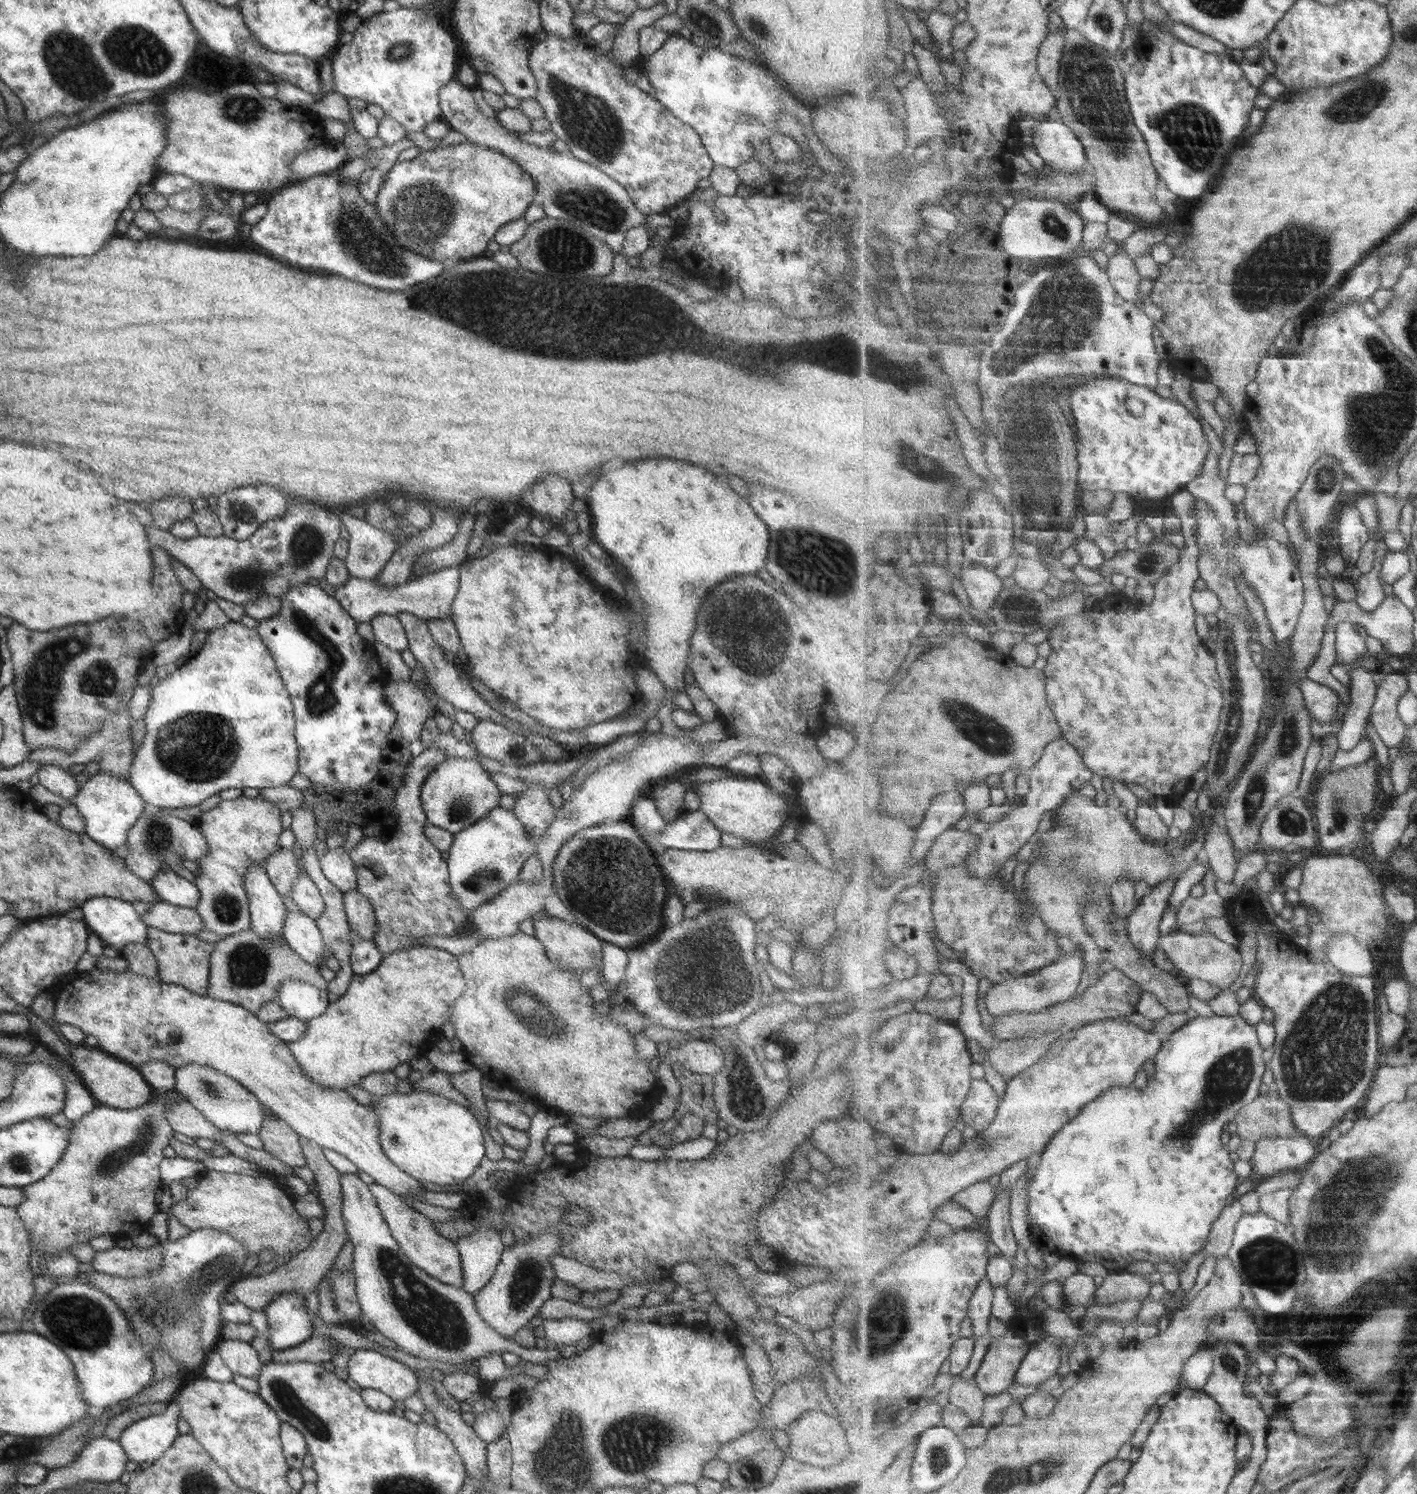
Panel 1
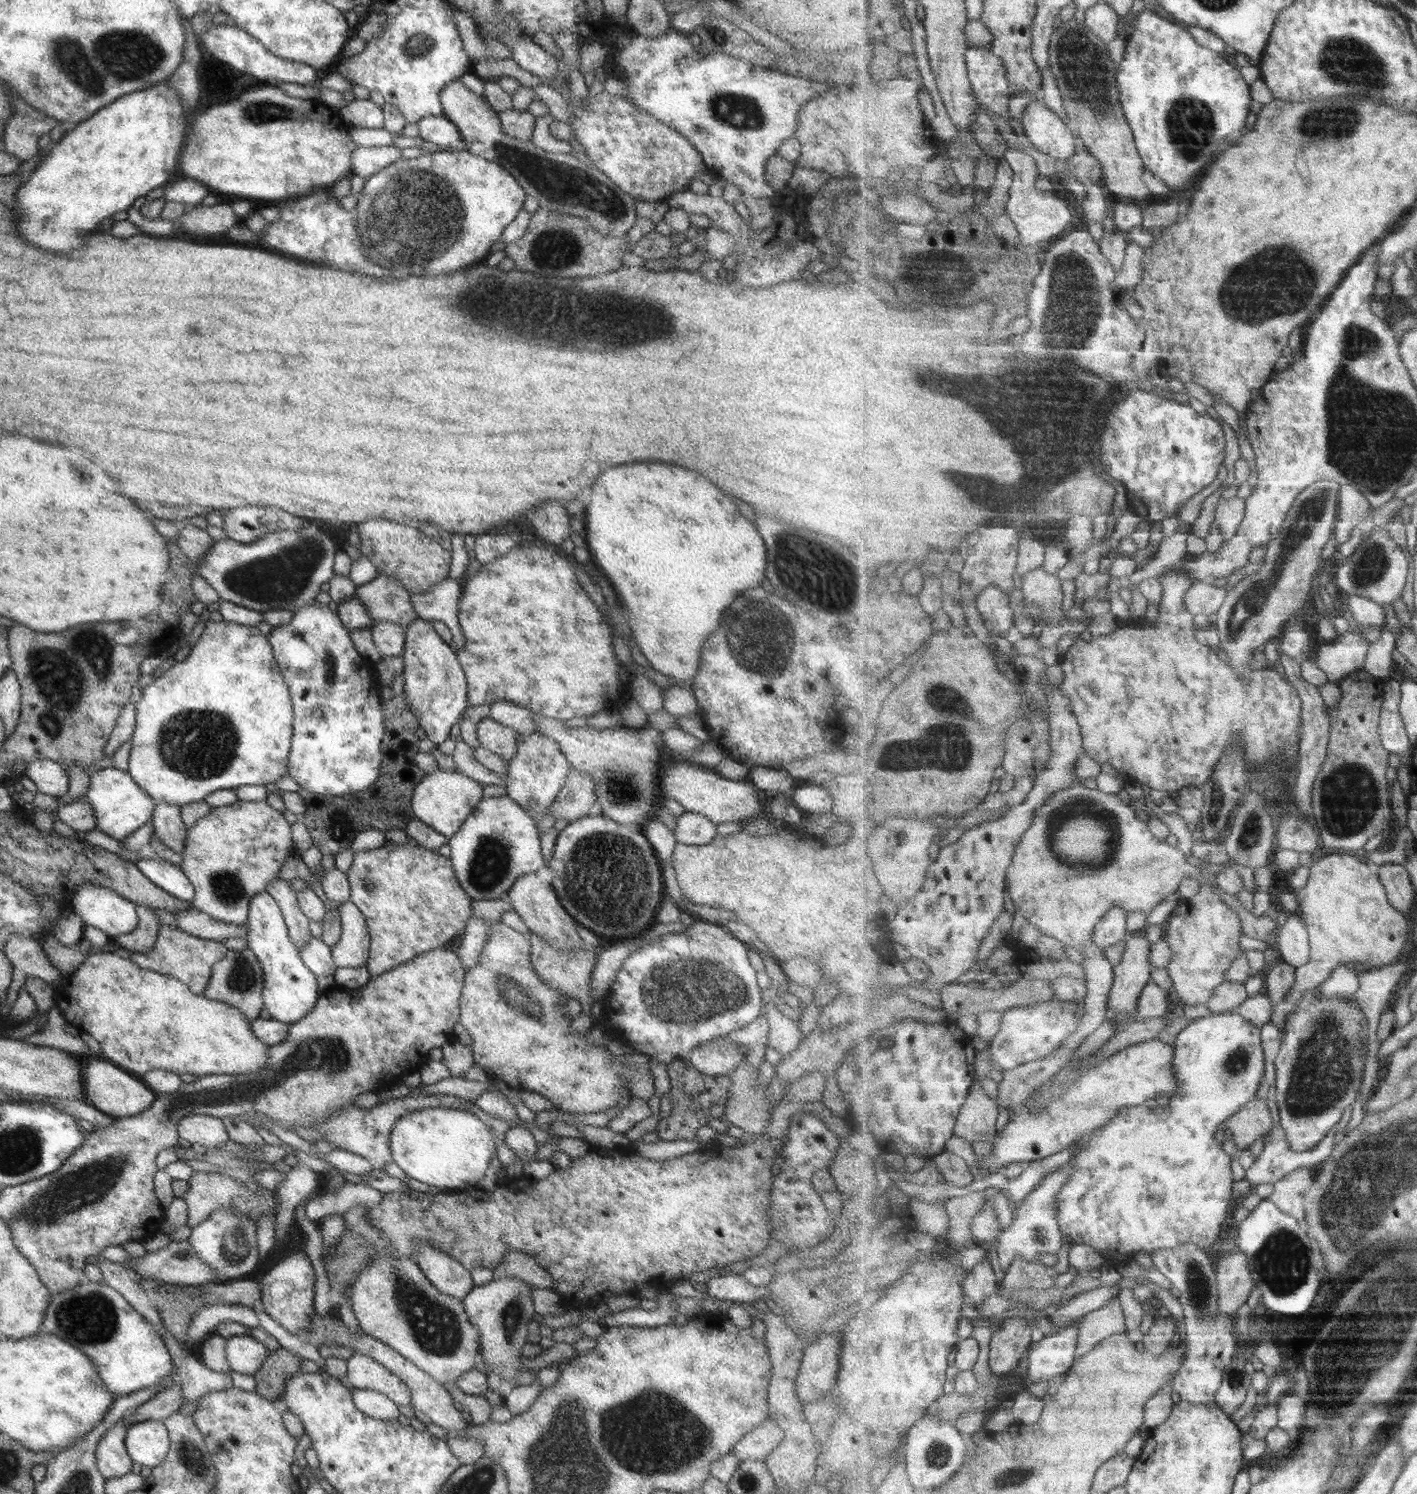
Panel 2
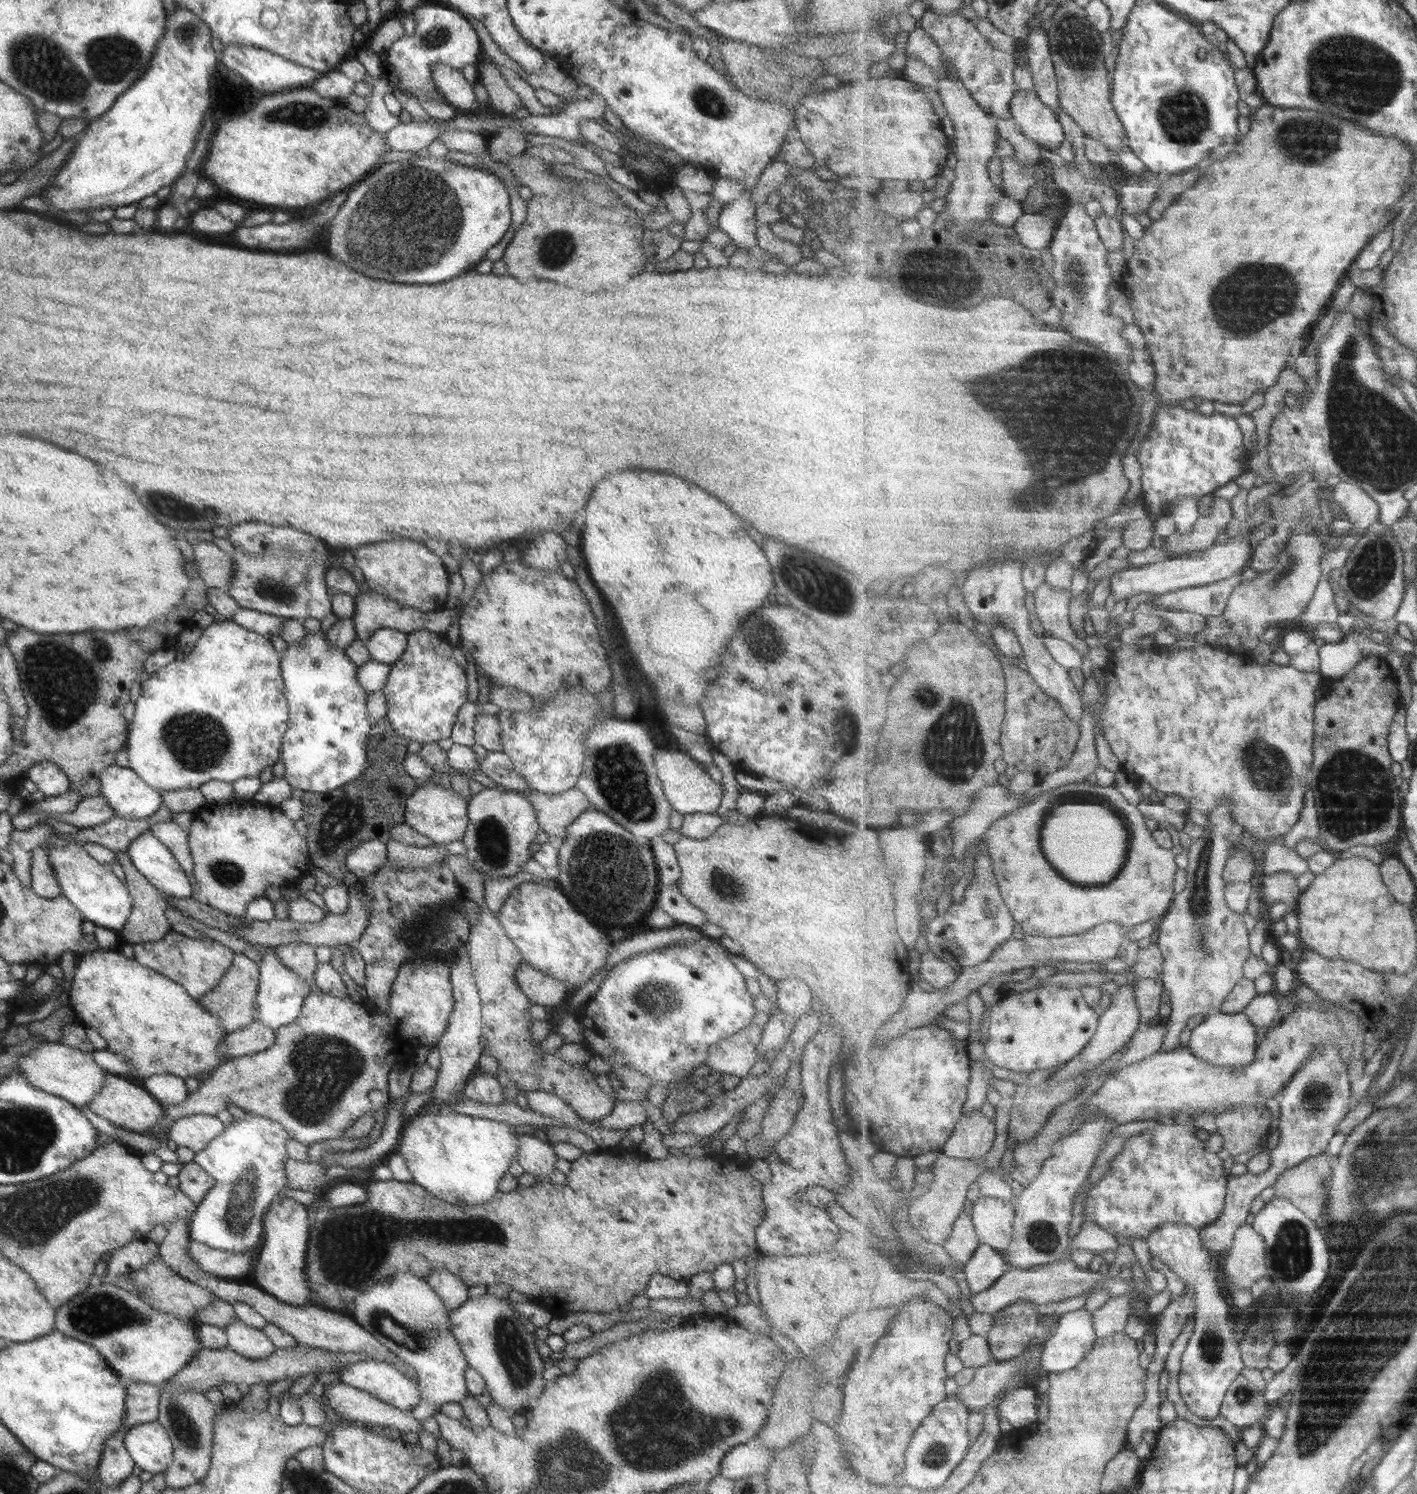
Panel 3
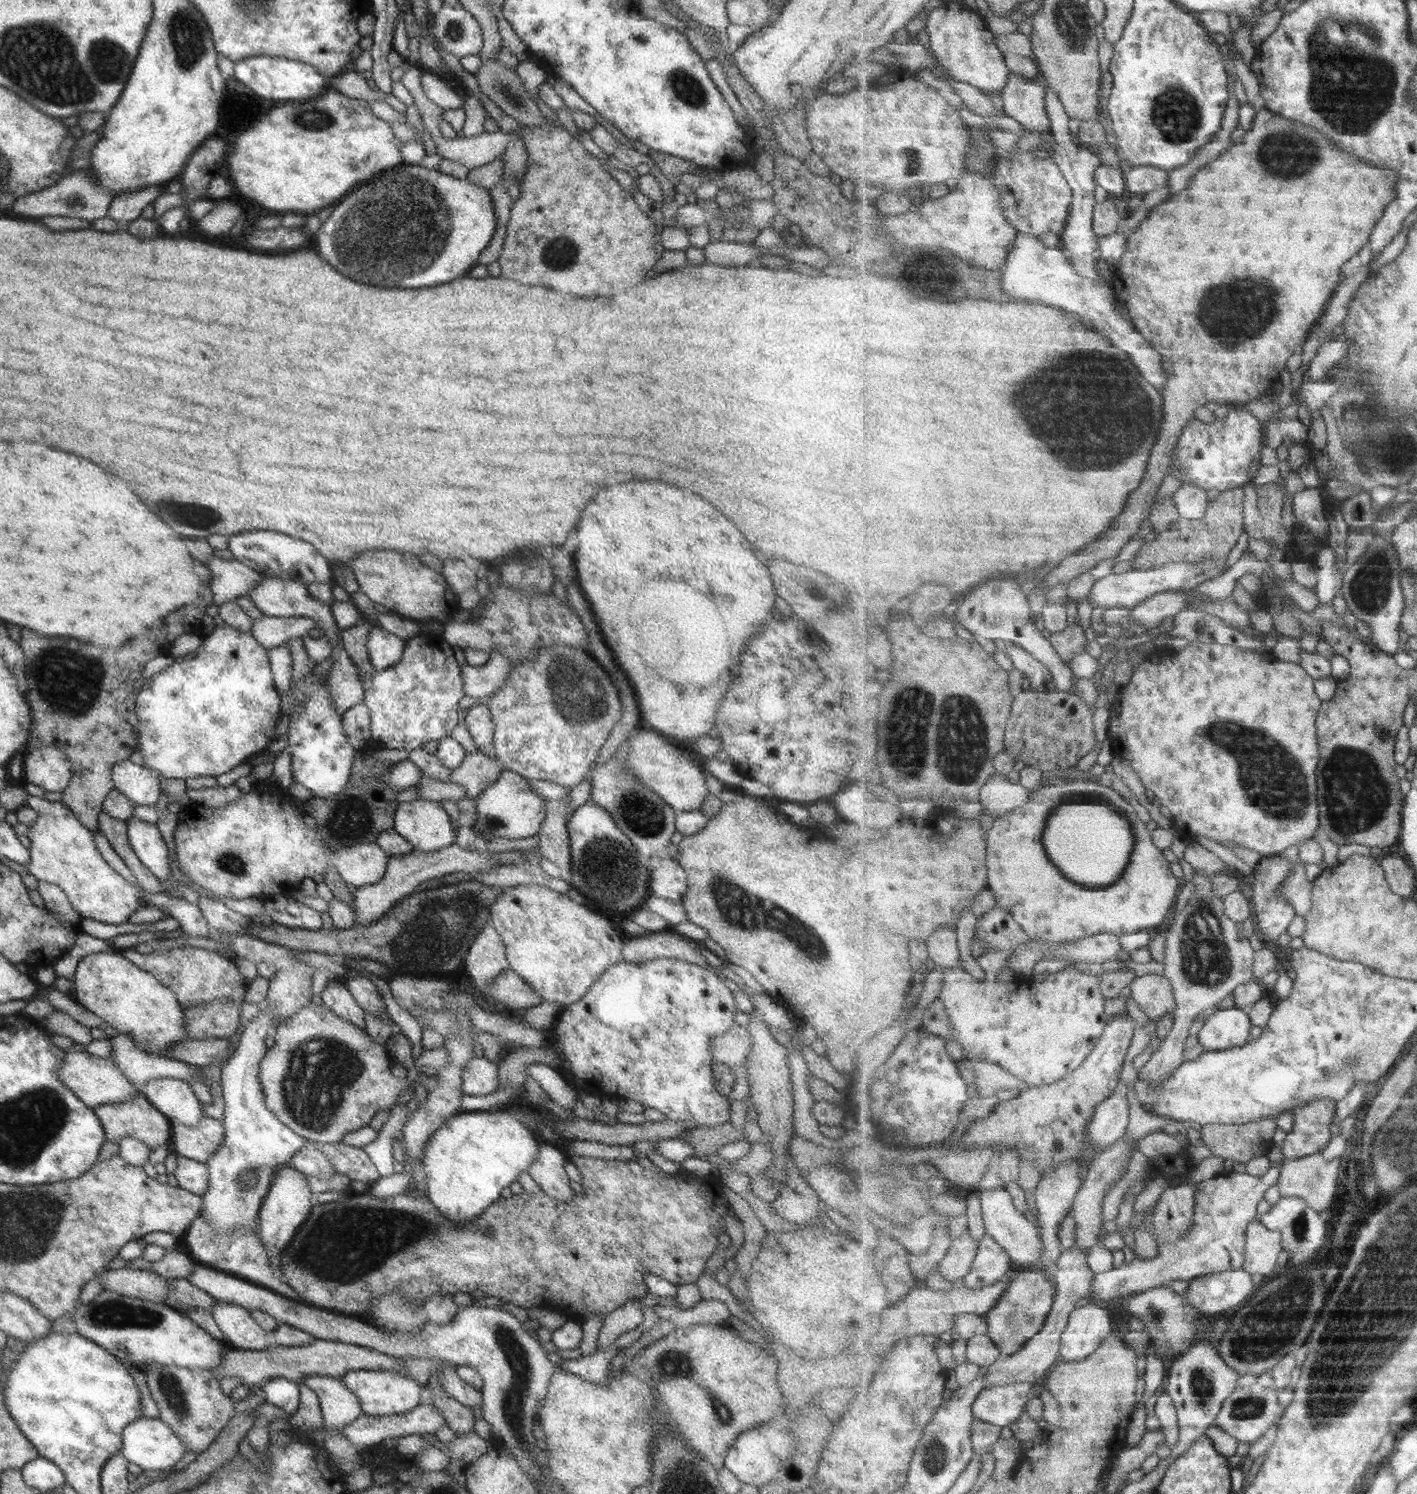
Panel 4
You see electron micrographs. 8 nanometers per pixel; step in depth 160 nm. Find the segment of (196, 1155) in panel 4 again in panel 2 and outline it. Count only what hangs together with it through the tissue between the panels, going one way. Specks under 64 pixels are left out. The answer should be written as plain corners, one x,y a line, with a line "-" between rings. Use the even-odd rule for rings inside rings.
187,1115
180,1119
176,1126
179,1138
190,1144
201,1144
208,1150
225,1144
227,1133
221,1120
204,1115

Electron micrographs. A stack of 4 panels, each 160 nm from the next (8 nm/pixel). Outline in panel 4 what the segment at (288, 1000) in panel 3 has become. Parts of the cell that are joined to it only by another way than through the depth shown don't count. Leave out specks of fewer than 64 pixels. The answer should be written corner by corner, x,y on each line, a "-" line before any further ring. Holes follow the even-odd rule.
267,1002
261,1003
259,1015
243,1027
237,1047
220,1069
220,1086
225,1102
222,1120
224,1141
210,1154
205,1164
208,1185
200,1197
202,1206
199,1210
199,1215
216,1233
230,1233
239,1225
255,1228
257,1213
272,1174
279,1167
289,1165
293,1153
309,1141
275,1119
263,1102
258,1066
267,1051
264,1044
267,1030
276,1026
274,1018
275,1013
267,1007
-
342,1142
332,1145
318,1144
318,1147
321,1147
320,1151
328,1158
336,1172
351,1181
372,1184
381,1177
363,1149
351,1148

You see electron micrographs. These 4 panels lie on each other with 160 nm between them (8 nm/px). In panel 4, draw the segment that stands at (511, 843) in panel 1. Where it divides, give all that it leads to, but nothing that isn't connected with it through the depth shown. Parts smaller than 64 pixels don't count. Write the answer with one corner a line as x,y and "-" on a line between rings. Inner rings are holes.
501,768
497,780
478,795
475,803
477,819
471,825
475,834
485,838
522,839
537,834
546,815
547,801
532,791
524,777

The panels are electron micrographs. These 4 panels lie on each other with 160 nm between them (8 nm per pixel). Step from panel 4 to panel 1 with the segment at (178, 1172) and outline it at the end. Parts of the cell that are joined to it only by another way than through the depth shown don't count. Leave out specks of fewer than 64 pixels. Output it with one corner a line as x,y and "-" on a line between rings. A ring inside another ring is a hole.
207,1170
198,1178
197,1186
186,1194
183,1201
172,1204
169,1213
179,1221
179,1224
186,1226
190,1231
210,1228
222,1230
229,1233
235,1242
241,1244
241,1248
247,1254
256,1255
263,1250
272,1250
274,1258
279,1258
287,1253
297,1254
303,1252
311,1244
309,1229
306,1219
301,1218
292,1205
290,1193
281,1191
273,1176
243,1176
242,1174
222,1173

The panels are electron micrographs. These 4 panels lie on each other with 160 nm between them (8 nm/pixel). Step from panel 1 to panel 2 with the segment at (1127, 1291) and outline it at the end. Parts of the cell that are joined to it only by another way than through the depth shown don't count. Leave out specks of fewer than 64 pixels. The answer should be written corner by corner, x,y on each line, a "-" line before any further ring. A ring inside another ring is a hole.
1119,1283
1118,1287
1119,1289
1117,1289
1115,1285
1099,1287
1078,1294
1066,1303
1061,1304
1061,1306
1047,1317
1061,1329
1064,1325
1068,1324
1068,1322
1077,1322
1082,1316
1105,1306
1105,1303
1108,1303
1113,1299
1119,1299
1118,1296
1123,1288
1119,1286

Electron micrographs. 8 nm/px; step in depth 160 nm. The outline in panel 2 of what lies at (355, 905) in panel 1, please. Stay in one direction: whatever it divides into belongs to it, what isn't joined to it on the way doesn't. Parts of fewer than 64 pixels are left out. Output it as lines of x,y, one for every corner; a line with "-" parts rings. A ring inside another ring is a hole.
351,902
336,906
340,918
339,940
330,948
333,965
341,968
366,966
369,935
359,909

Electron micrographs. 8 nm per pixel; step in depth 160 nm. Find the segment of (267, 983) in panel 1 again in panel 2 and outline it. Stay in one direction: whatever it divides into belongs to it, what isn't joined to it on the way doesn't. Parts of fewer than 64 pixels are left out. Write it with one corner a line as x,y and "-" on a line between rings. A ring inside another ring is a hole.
246,947
241,951
228,950
219,962
213,964
208,984
202,996
234,1007
243,1013
245,1020
250,1022
259,1018
258,1014
263,1008
261,992
263,992
263,971
261,971
254,954

